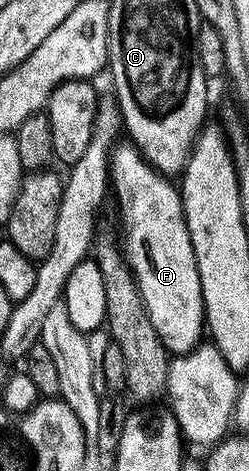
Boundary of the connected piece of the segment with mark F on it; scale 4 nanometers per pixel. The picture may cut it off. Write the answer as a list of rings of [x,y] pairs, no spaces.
[[[122,146],[113,148],[109,177],[122,210],[120,247],[152,321],[152,329],[156,329],[171,356],[188,355],[203,342],[206,314],[182,197],[179,188],[175,184],[173,187],[167,176],[155,171],[137,147]]]

